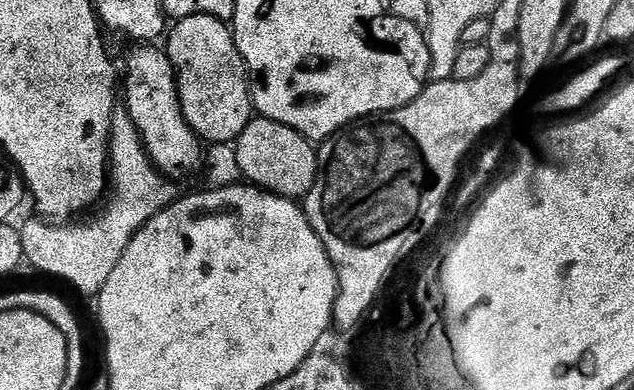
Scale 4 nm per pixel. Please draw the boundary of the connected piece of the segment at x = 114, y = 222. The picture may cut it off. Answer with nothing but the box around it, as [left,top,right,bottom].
[19,111,178,298]

